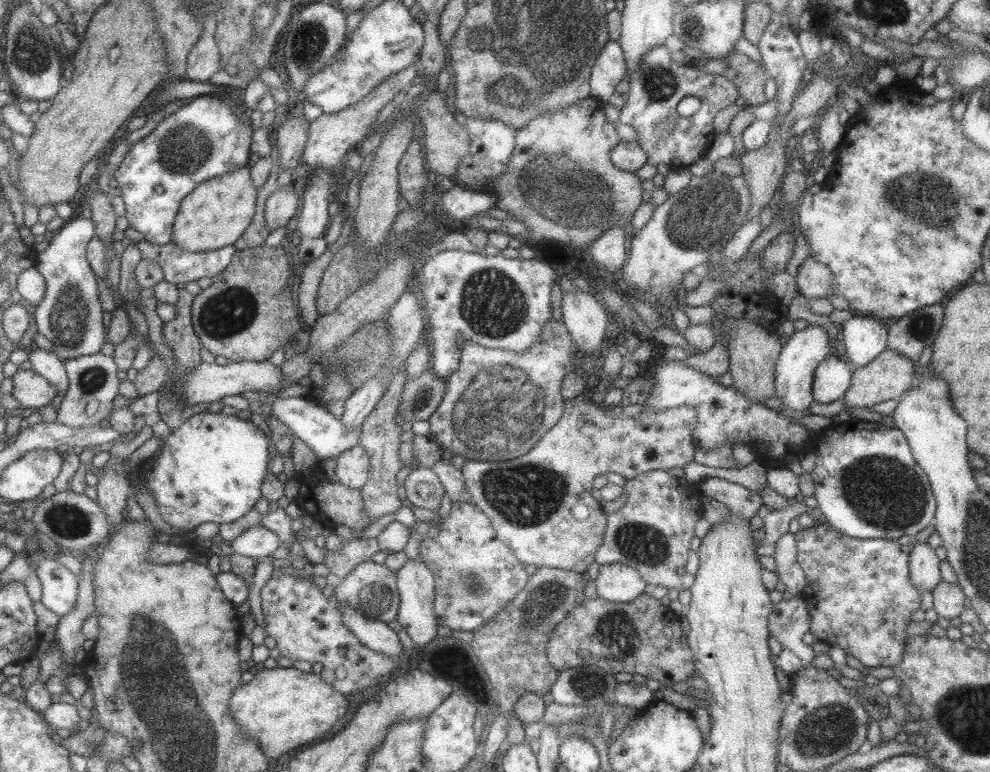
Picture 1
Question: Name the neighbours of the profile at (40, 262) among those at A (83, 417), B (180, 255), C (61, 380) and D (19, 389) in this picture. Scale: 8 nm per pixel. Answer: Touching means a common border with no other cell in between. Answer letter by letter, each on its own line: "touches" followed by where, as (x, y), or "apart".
A: touches (80, 354)
B: apart
C: touches (56, 356)
D: apart

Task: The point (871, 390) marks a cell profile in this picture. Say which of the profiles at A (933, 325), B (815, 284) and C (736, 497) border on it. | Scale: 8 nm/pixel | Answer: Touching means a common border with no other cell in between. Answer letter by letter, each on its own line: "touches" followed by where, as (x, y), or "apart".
A: touches (900, 353)
B: apart
C: apart

